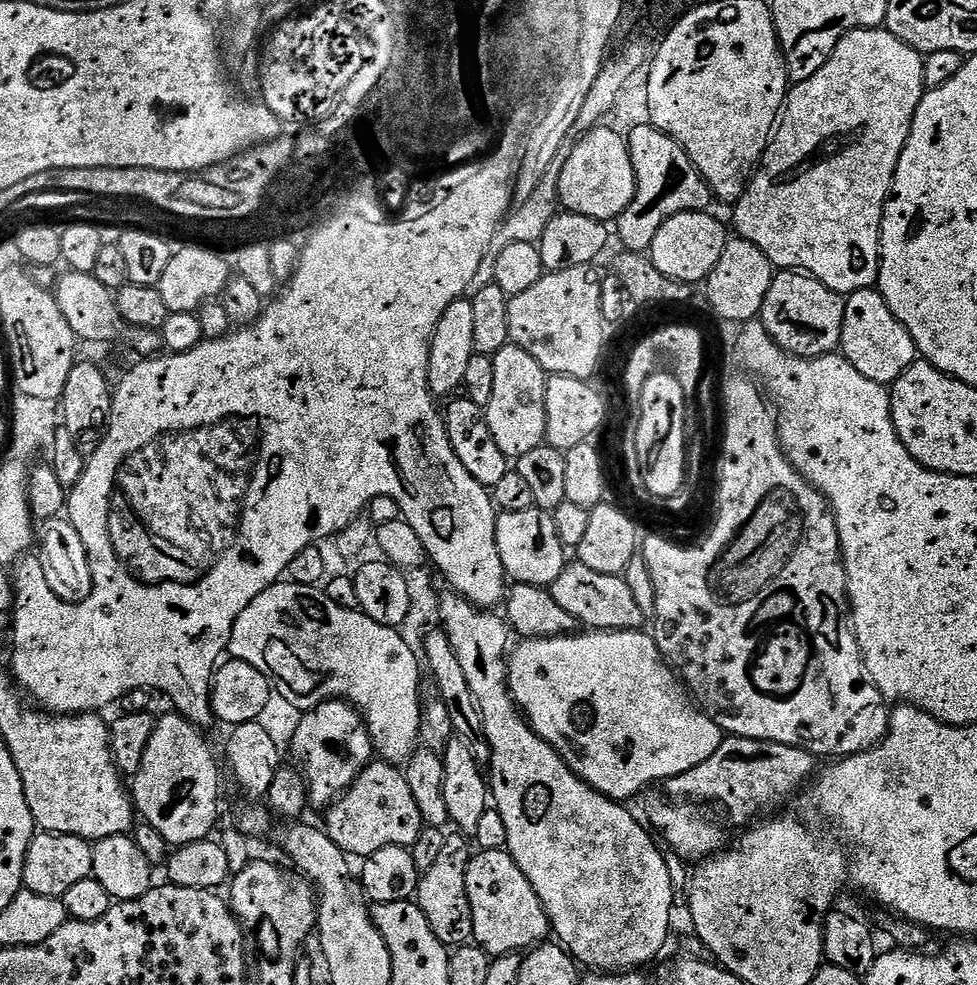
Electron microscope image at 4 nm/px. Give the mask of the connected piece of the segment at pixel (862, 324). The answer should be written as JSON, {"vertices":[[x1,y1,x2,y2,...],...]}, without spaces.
{"vertices":[[875,287,863,288,845,299,839,351,858,374,866,374,866,378,885,386,895,384,896,379,918,359,914,338,910,338,906,326,894,318,884,296]]}

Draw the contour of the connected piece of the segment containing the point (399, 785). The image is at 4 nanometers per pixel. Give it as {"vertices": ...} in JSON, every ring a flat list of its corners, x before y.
{"vertices":[[379,758,366,765,352,787,327,809,326,815,322,824,329,838,352,858,369,856,374,850,386,850,386,846,411,849,426,827,422,814,418,814,418,802,410,794,407,775,397,765]]}

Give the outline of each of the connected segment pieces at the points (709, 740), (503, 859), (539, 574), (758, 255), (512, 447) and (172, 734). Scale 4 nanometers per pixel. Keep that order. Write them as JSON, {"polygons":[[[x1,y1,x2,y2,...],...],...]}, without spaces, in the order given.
{"polygons":[[[584,630,579,634,544,636,541,640,524,640,517,648,515,645,508,662,508,688,533,730,568,763,575,776,586,781,595,792,621,802,628,802,631,796,638,795,643,788,648,788,651,784,659,785,678,774,686,774,686,770,694,770,694,766,706,762,706,758,710,758,710,754,714,754,714,750,718,750,720,743,726,739,725,733,721,732,711,716,694,703,693,697,679,675,669,668,664,655,658,650,655,639,649,633,647,636,646,633,647,631,644,630,634,632]],[[480,850,473,855,466,870,466,894,470,898,470,914,474,918,472,940,489,956,495,958,511,952,523,953,549,939,550,927,544,904,538,894,534,894,534,886,530,886,526,874,518,870,518,862,514,862,514,858,506,850]],[[533,506,530,510,500,512,496,518,498,554,502,554,504,575,517,584,529,584,548,588,558,574,562,574,566,563,566,549,562,538,558,538,558,526,554,526,551,512]],[[739,238,729,239,726,250,722,250,722,258,718,258,718,266,708,275,706,281,706,300,711,305,711,311,720,315,724,320,740,320,739,322,752,322,759,317,762,302,766,302,766,290,770,290,770,282,774,275,772,263,754,246,754,242,746,242]],[[511,342,502,350,498,350,492,357,492,361,494,362,494,395,491,396,487,408,484,409,486,422,490,422,490,434,494,434,494,442,498,442,502,454,506,454,509,461,515,462,518,458,522,458,522,454,527,454,529,450,534,450,545,443,546,386,549,373,544,371,538,361,530,358,526,350,522,350,517,344]],[[182,715,160,716,154,734,150,734,150,746,142,757,142,766,130,784,130,795,134,807,143,823,154,826,169,846,179,846,209,839,213,835,216,815,220,812,220,768,210,745,204,741,205,733]]]}

